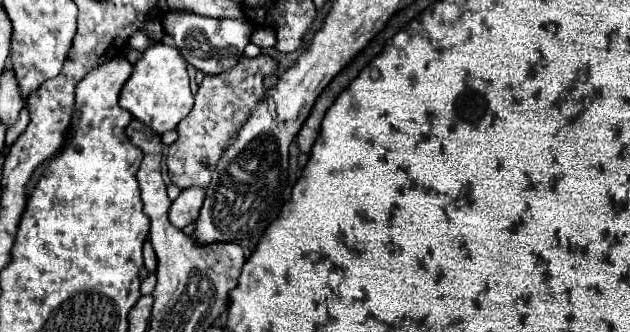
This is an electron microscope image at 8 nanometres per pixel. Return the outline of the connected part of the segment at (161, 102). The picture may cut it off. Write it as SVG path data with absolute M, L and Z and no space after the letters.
M161 42L147 48L135 62L129 80L121 88L119 106L129 110L137 120L141 120L159 134L175 130L177 124L191 112L193 106L187 64L181 58L179 50Z

